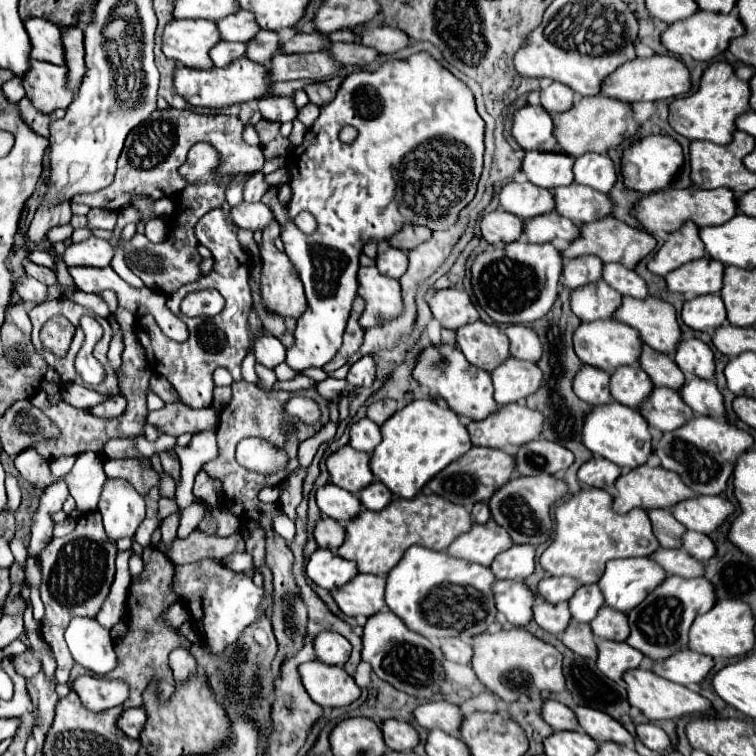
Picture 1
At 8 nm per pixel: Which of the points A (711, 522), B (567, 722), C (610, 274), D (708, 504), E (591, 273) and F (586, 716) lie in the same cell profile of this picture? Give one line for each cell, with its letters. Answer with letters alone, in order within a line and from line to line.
A D
B
C
E
F

